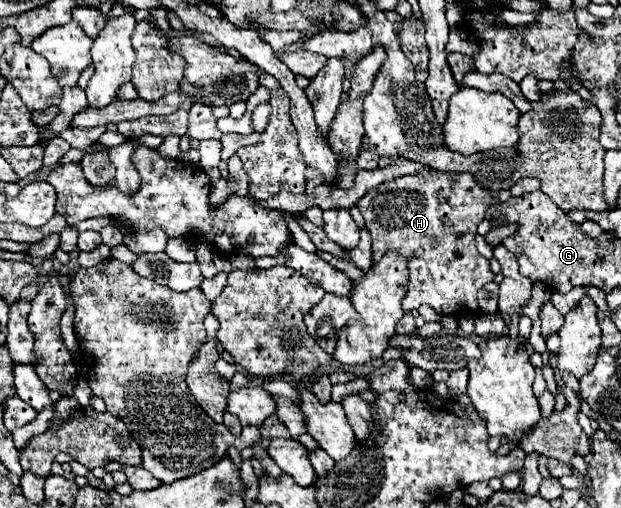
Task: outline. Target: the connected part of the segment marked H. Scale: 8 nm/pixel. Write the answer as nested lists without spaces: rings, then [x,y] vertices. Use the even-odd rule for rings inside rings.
[[[423,170],[417,174],[405,174],[389,182],[371,188],[357,204],[365,226],[373,238],[373,262],[381,260],[385,252],[397,252],[409,260],[409,292],[403,300],[403,310],[413,312],[427,304],[437,314],[445,316],[477,316],[477,292],[495,278],[489,268],[489,260],[475,252],[475,228],[485,218],[491,206],[491,194],[481,188],[471,174],[449,174],[437,170]]]

